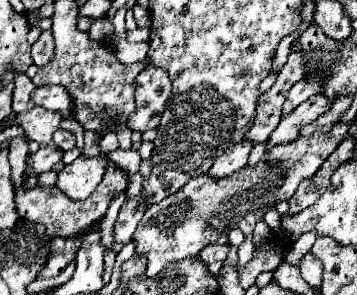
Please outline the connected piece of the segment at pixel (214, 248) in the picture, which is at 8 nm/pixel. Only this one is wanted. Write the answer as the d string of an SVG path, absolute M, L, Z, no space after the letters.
M209 245L199 253L199 259L203 263L215 263L215 261L223 261L229 253L229 245Z

